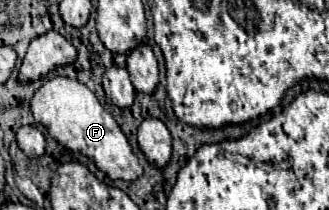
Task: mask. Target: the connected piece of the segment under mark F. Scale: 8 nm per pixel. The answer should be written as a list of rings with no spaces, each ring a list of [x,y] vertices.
[[[54,77],[44,81],[32,99],[32,113],[36,123],[44,125],[58,145],[86,155],[110,179],[136,181],[142,175],[142,167],[132,153],[126,135],[114,117],[100,105],[96,95],[80,81],[68,77]]]

